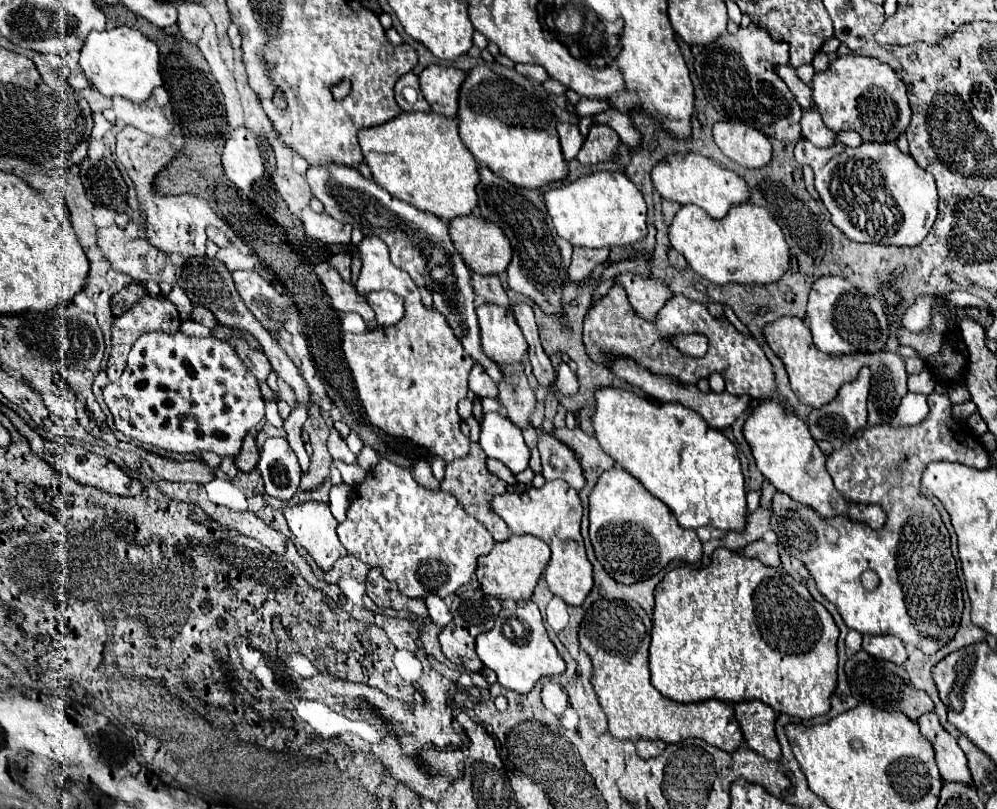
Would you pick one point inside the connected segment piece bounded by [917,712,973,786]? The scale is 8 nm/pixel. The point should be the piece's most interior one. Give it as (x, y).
(951, 760)

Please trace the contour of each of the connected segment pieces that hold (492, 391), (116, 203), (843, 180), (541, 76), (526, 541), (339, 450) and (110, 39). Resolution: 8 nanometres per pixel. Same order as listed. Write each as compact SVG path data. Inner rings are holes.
M477 362L473 364L473 370L469 374L469 390L479 398L485 398L485 396L497 398L497 394L499 394L495 382L489 378L489 374Z
M83 160L81 180L87 190L87 198L115 212L125 212L127 206L127 184L113 160Z
M801 138L795 144L795 158L813 168L815 188L831 212L831 222L853 242L865 244L891 244L891 246L917 246L931 230L937 218L937 186L933 174L923 170L911 154L903 154L895 142L863 142L857 148L843 144L817 148Z
M517 64L515 70L517 70L519 74L523 74L523 76L527 76L527 78L537 80L537 82L545 82L545 80L549 80L547 70L541 68L541 66L537 66L537 64Z
M511 536L505 542L499 542L493 546L493 550L487 556L479 558L477 578L481 582L481 588L485 594L493 594L501 600L529 600L539 576L543 574L545 566L549 564L551 550L549 546L537 538L537 536Z
M331 428L331 436L329 436L329 442L327 442L327 448L329 448L329 454L335 458L335 460L343 460L347 464L355 462L355 454L347 448L345 440L339 436L337 430Z
M129 26L91 32L81 50L79 64L87 80L91 80L101 94L121 96L137 104L145 102L151 96L153 88L163 84L161 70L159 70L159 50L155 42L151 42L139 30Z

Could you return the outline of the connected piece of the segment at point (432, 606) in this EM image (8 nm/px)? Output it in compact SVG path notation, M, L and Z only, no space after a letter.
M429 594L425 598L425 604L429 608L429 618L437 624L437 626L447 626L449 620L451 620L451 612L447 608L447 604L443 602L443 598L435 596L435 594Z

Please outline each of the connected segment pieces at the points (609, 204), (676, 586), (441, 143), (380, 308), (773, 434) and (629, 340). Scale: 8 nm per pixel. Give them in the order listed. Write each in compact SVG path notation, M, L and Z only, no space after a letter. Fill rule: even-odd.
M593 172L587 176L581 176L579 180L553 188L545 192L545 204L553 218L555 230L561 238L565 238L571 246L585 246L585 248L603 248L603 246L629 246L647 236L647 204L643 200L643 194L637 190L637 186L621 172Z
M717 548L709 566L695 568L681 566L675 568L659 582L655 588L655 612L653 612L653 632L651 632L651 648L649 648L649 668L651 668L651 684L669 700L677 700L681 704L703 702L703 700L723 700L723 702L745 702L745 700L761 700L771 706L775 712L783 712L797 718L815 718L823 716L831 708L831 694L837 686L837 638L839 628L833 622L831 614L823 604L819 604L807 590L805 584L793 580L781 568L769 568L759 560L745 558L739 552L731 552L727 548Z
M401 112L401 116L359 132L359 144L377 184L399 200L431 212L441 220L471 214L477 208L477 160L463 146L457 120L435 112Z
M389 290L369 292L367 302L375 310L379 326L391 326L391 324L399 322L403 318L403 314L405 314L403 298L397 296L395 292L389 292Z
M767 400L763 402L745 422L743 428L745 440L751 446L751 452L755 456L757 468L763 472L771 484L791 496L795 502L809 506L823 518L833 518L833 516L847 516L853 522L861 522L871 526L873 530L879 530L885 524L885 512L877 504L859 504L851 502L845 496L837 492L833 486L833 480L827 472L825 466L825 454L817 446L817 442L811 438L807 424L797 418L793 412L785 410L779 402Z
M613 284L607 294L593 302L583 320L583 344L593 362L605 366L611 362L609 356L629 356L635 358L641 366L649 368L653 374L673 376L685 384L697 384L701 378L707 378L713 372L719 372L725 378L727 392L731 394L751 394L759 396L775 396L775 382L771 362L763 354L761 346L753 336L745 336L737 332L725 318L715 318L709 314L707 306L693 302L685 296L673 296L665 306L657 312L653 320L645 320L635 314L625 288L621 284ZM701 332L709 338L709 350L703 358L691 358L671 346L669 338L677 334Z

